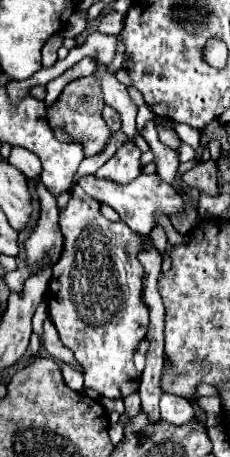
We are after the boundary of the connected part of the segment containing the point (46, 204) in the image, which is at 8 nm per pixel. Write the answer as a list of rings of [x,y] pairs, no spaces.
[[[38,185],[36,193],[40,197],[40,219],[30,239],[24,243],[28,265],[38,263],[42,257],[48,257],[54,263],[62,253],[62,235],[58,225],[56,199],[50,195],[50,191],[44,185]]]

